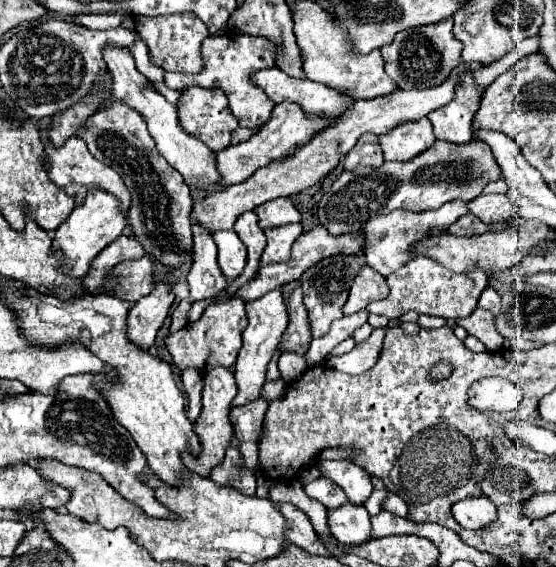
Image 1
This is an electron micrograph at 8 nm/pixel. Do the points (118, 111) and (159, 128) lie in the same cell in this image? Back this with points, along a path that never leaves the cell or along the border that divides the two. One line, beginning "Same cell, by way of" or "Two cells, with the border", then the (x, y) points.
Two cells, with the border (110, 98), (126, 101), (136, 112), (140, 113), (140, 116), (146, 121), (148, 132), (154, 139), (158, 152), (183, 178)

